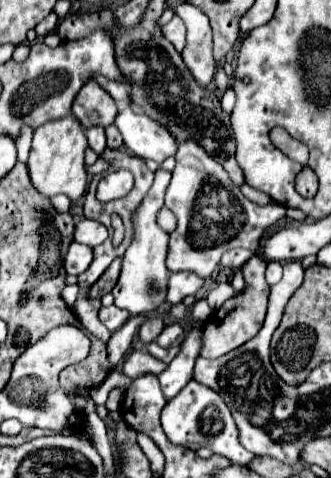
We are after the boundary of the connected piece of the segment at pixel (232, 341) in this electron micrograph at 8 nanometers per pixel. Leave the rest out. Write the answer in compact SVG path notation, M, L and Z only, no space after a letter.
M257 254L251 260L247 260L241 268L243 278L245 278L245 292L229 298L219 310L213 312L213 314L227 314L223 320L213 324L213 316L207 318L207 322L203 326L203 350L201 350L203 358L219 358L219 356L239 348L241 344L245 344L247 340L257 336L257 332L261 330L265 312L267 312L267 296L269 296L269 284L263 278L263 266L267 266L267 262Z

